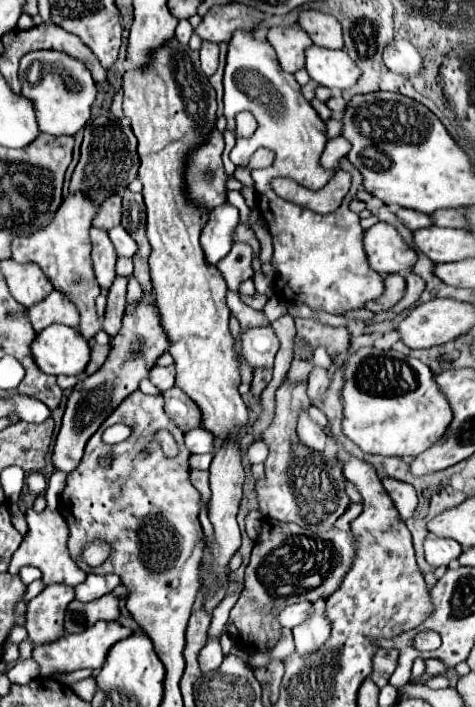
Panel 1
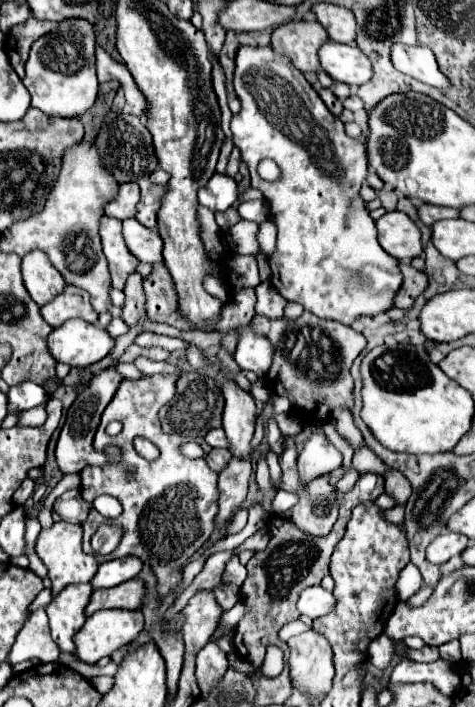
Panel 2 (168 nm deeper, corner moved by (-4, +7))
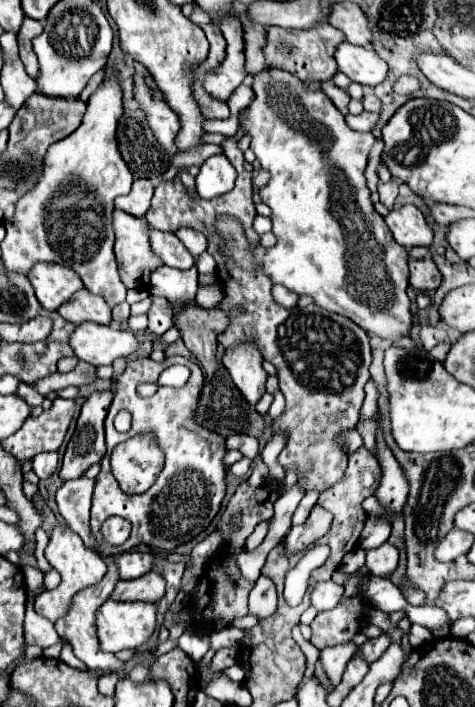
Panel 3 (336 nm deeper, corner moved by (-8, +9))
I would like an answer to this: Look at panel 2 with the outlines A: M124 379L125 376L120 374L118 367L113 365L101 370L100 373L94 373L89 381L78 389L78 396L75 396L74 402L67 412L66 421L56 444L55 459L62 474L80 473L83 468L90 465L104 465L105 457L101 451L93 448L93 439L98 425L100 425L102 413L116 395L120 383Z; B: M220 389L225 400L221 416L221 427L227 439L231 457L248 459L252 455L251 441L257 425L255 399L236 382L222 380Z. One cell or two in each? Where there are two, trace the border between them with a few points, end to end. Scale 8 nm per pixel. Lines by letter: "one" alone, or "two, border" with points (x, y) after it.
A: one
B: one

